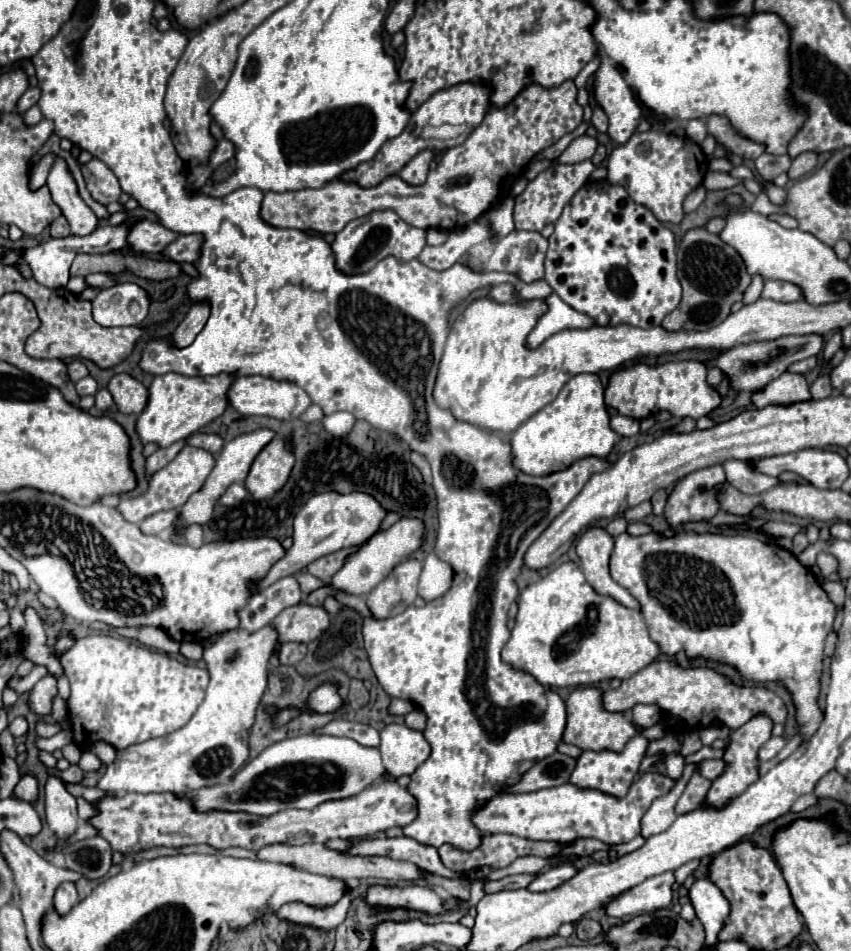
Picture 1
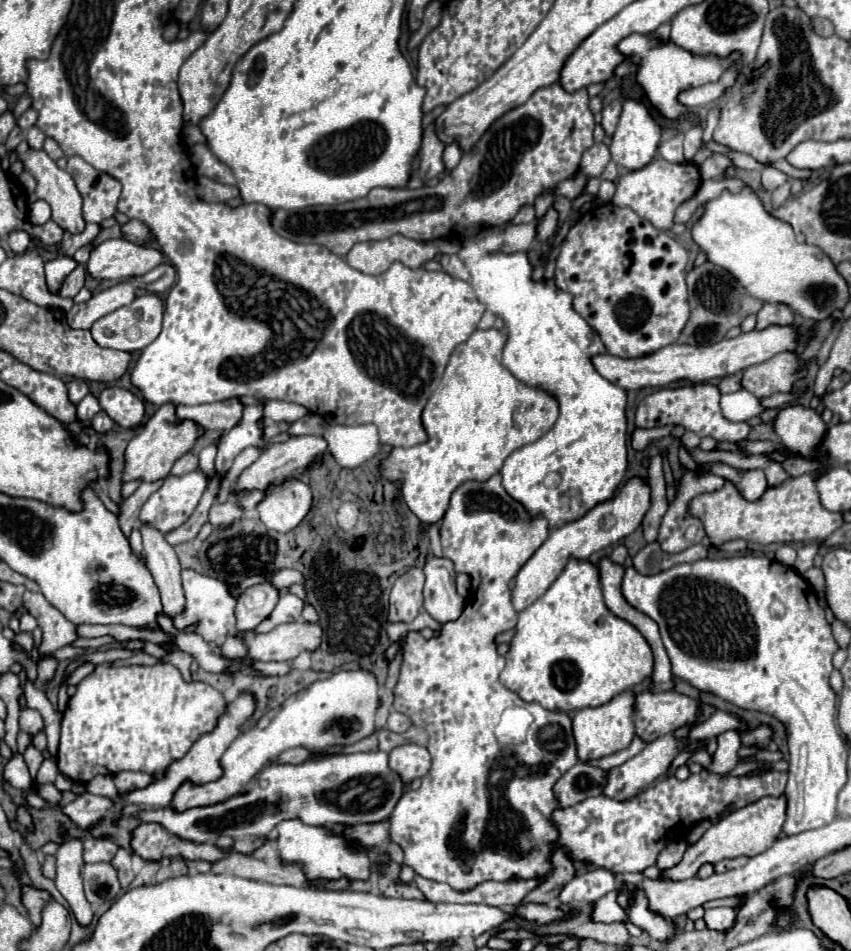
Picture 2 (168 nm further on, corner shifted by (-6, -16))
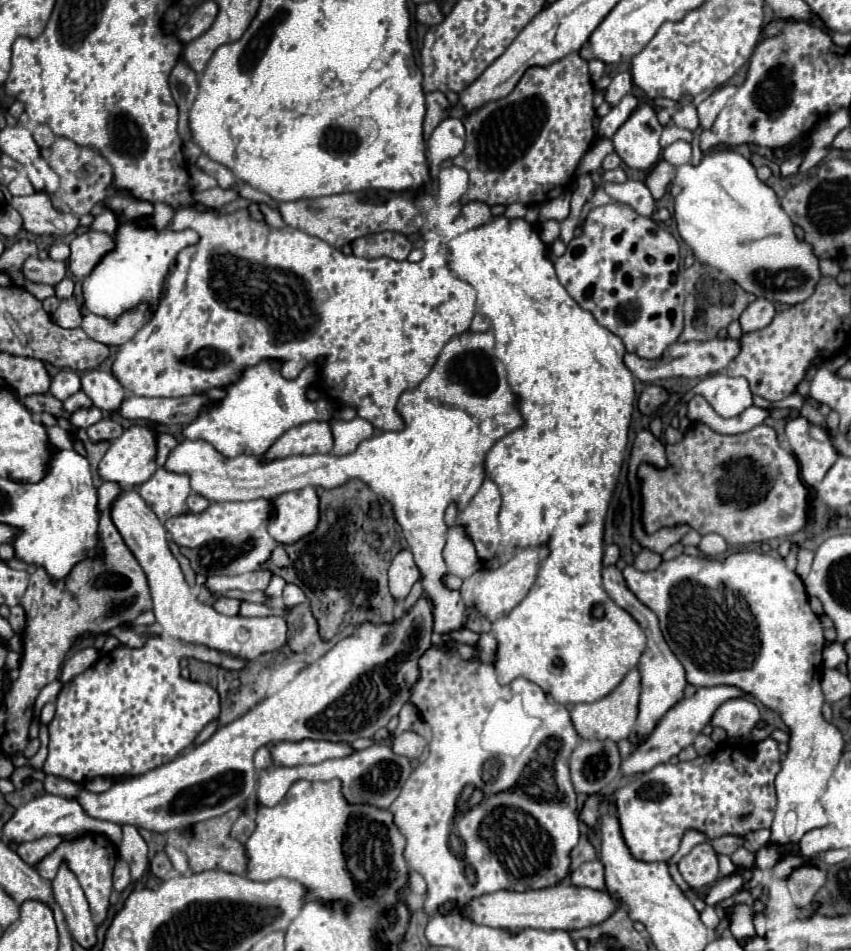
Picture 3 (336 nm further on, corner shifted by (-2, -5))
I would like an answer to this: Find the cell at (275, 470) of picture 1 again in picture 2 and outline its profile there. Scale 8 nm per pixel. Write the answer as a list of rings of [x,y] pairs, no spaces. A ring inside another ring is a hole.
[[[283,480],[275,482],[265,490],[265,500],[257,506],[261,522],[283,534],[297,528],[311,510],[313,496],[311,488],[303,480]]]

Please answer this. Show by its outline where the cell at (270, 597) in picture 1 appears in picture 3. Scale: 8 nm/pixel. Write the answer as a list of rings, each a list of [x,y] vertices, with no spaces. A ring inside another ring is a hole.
[[[285,585],[285,589],[283,589],[283,603],[287,605],[287,607],[295,607],[295,605],[301,605],[301,603],[305,603],[305,593],[297,587],[297,585]]]

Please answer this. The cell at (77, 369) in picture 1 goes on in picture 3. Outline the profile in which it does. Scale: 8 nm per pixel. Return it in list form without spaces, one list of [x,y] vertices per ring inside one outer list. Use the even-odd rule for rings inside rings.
[[[63,369],[59,371],[55,377],[53,377],[53,383],[51,383],[51,389],[49,393],[53,397],[57,397],[59,401],[65,401],[67,397],[71,397],[73,393],[77,393],[81,389],[81,379],[75,371],[71,369]]]

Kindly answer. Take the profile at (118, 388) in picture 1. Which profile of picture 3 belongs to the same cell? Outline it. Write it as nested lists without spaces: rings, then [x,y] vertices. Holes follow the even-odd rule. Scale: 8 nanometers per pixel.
[[[99,369],[87,371],[81,377],[81,389],[91,397],[95,407],[109,413],[117,413],[125,399],[123,385],[119,385],[119,381],[111,373]]]

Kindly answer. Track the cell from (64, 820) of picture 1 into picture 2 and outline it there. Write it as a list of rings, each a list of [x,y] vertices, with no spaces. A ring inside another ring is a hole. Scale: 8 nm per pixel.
[[[65,838],[57,858],[55,886],[61,896],[69,902],[69,910],[81,926],[89,926],[93,920],[91,904],[83,894],[83,844],[79,838]]]

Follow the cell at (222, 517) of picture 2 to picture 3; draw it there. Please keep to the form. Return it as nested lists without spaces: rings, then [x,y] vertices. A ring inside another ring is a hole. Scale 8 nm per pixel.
[[[191,493],[189,499],[187,499],[187,507],[189,507],[191,513],[201,513],[201,511],[205,511],[209,507],[209,501],[205,497],[197,495],[197,493]]]

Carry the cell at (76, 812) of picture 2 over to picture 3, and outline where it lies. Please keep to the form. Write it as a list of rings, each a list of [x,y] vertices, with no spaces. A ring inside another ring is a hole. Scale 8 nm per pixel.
[[[43,795],[43,797],[35,797],[33,801],[25,803],[23,807],[19,807],[15,811],[15,815],[11,817],[11,821],[3,827],[3,843],[15,841],[15,843],[25,843],[25,841],[33,841],[45,835],[67,835],[67,833],[75,833],[75,831],[85,831],[85,833],[101,833],[105,837],[111,839],[111,843],[115,847],[119,847],[122,840],[122,829],[119,825],[95,819],[90,817],[83,811],[81,803],[77,797],[59,797],[59,795]]]

